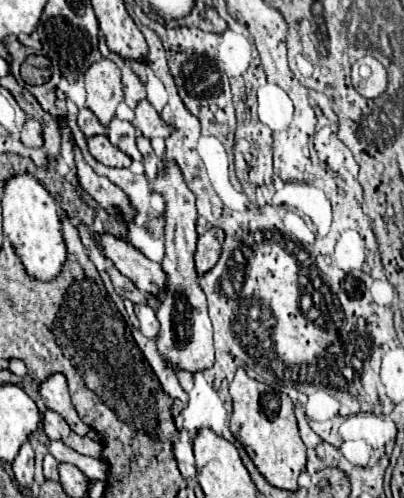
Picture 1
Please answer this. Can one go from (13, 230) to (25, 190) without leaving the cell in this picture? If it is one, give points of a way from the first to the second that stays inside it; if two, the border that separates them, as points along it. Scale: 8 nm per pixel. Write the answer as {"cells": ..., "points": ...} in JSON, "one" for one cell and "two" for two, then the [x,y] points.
{"cells":"one","points":[[22,210]]}

